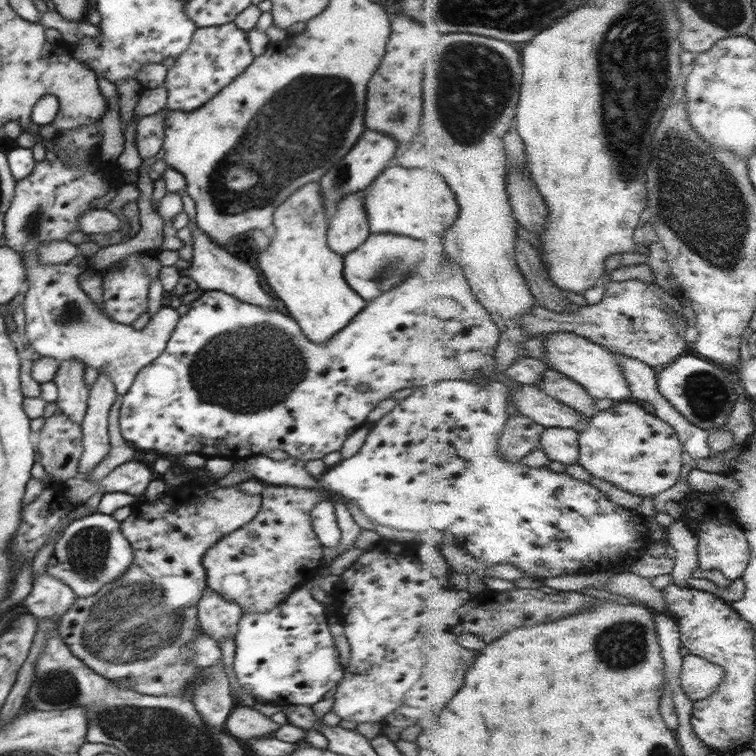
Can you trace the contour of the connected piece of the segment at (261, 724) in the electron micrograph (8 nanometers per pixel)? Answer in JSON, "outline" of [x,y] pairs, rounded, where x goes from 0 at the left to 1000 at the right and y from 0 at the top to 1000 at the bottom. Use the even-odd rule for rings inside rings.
{"outline":[[[312,935],[298,959],[298,968],[321,981],[331,976],[360,975],[368,966],[368,958],[333,935]]]}

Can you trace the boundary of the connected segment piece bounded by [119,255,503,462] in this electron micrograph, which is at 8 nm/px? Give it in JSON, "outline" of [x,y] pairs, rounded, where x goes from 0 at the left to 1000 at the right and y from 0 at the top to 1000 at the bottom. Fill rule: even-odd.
{"outline":[[[595,341],[587,352],[581,349],[548,351],[545,360],[529,374],[503,392],[485,398],[485,403],[460,427],[447,442],[442,442],[431,455],[410,452],[394,427],[384,418],[376,418],[368,407],[347,407],[328,399],[317,399],[306,389],[290,384],[270,385],[261,396],[251,401],[249,411],[237,419],[235,429],[228,444],[205,478],[192,484],[180,496],[173,512],[161,522],[161,536],[157,545],[157,562],[160,575],[167,583],[175,585],[183,594],[201,595],[209,602],[243,602],[258,599],[274,606],[299,606],[307,610],[320,610],[325,604],[347,602],[354,597],[370,594],[399,611],[427,607],[429,603],[452,594],[452,587],[479,558],[487,554],[497,536],[517,524],[530,524],[546,517],[550,512],[566,511],[566,505],[582,503],[618,503],[622,504],[632,492],[640,492],[649,500],[657,496],[657,466],[664,450],[665,438],[660,427],[652,421],[649,411],[640,405],[624,381],[623,373],[614,358],[614,353],[603,344]],[[474,508],[487,511],[481,519],[472,516]]]}

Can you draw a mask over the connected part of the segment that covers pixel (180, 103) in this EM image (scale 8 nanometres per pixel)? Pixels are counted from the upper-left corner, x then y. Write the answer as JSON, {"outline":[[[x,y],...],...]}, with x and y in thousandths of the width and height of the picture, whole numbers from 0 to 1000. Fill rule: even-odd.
{"outline":[[[308,29],[291,34],[261,36],[253,61],[221,91],[216,114],[222,120],[222,146],[251,149],[265,144],[296,114],[302,114],[310,103],[320,98],[336,78],[325,41]]]}

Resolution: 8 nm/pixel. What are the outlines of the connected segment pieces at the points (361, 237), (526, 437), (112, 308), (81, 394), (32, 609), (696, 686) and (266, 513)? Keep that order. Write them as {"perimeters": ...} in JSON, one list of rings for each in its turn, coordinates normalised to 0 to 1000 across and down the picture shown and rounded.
{"perimeters":[[[[483,253],[455,259],[433,295],[433,323],[450,340],[471,331],[489,308],[487,286],[481,278]]],[[[685,548],[673,554],[667,575],[661,581],[661,598],[677,611],[688,612],[701,598],[717,593],[724,563],[701,550]]],[[[180,333],[167,339],[163,345],[152,348],[153,354],[143,358],[143,364],[136,364],[135,372],[135,405],[140,415],[148,423],[163,430],[173,430],[185,415],[196,411],[196,386],[198,386],[198,364],[193,361],[193,353],[181,347],[187,336],[197,333]]],[[[106,476],[79,479],[71,497],[77,513],[73,532],[82,546],[103,561],[107,561],[114,548],[118,525],[118,511],[111,505],[112,487]]],[[[66,758],[48,761],[42,782],[28,798],[50,820],[58,816],[82,816],[101,795],[101,786],[85,770]]],[[[918,864],[906,868],[902,905],[915,926],[939,923],[950,914],[958,896],[960,896],[958,881]]],[[[352,642],[345,652],[347,669],[341,681],[328,694],[310,701],[270,731],[267,746],[272,753],[274,776],[294,792],[317,802],[323,812],[349,810],[373,800],[406,769],[415,766],[418,757],[430,749],[426,742],[427,720],[414,701],[411,679],[421,665],[433,663],[438,652],[423,644]]]]}

